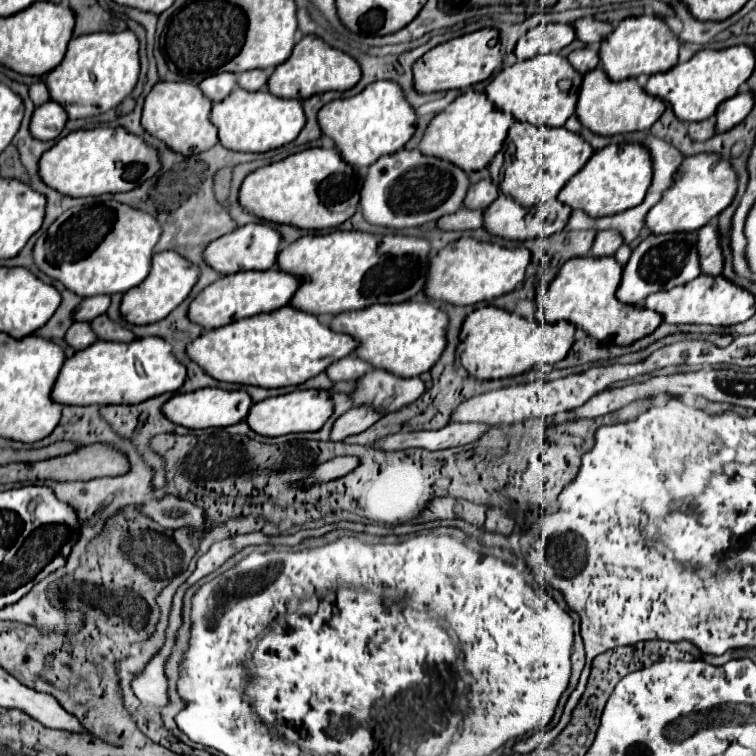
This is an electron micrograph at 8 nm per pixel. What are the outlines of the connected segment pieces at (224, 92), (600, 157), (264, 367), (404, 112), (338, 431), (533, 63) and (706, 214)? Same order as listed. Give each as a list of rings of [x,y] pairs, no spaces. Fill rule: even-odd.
[[[230,72],[214,74],[200,82],[200,90],[204,92],[204,96],[208,96],[214,102],[224,100],[234,88],[236,88],[236,74],[230,74]]]
[[[638,142],[610,144],[598,150],[588,160],[588,164],[576,176],[572,176],[570,184],[566,184],[560,190],[558,200],[568,204],[570,208],[584,210],[592,218],[612,216],[612,214],[618,214],[642,204],[652,184],[652,176],[654,176],[654,166],[652,166],[652,156],[648,148],[644,148]]]
[[[294,306],[278,308],[270,314],[236,320],[224,328],[204,332],[188,346],[188,356],[220,382],[234,382],[262,388],[300,386],[306,380],[326,372],[330,364],[356,352],[358,340],[334,332],[318,320],[318,316],[302,312]]]
[[[390,80],[372,82],[360,94],[332,100],[318,112],[324,136],[330,136],[336,142],[336,148],[350,166],[372,166],[380,156],[404,148],[416,132],[416,120],[416,110],[406,100],[404,90]]]
[[[372,406],[352,408],[334,422],[334,430],[332,430],[330,438],[332,440],[344,440],[346,436],[360,434],[360,432],[368,430],[372,424],[376,424],[376,420],[380,420],[382,416],[384,416],[384,412],[380,412]]]
[[[538,54],[536,58],[516,62],[510,68],[504,68],[486,88],[488,100],[496,104],[496,108],[510,112],[520,122],[530,122],[536,126],[564,126],[570,116],[576,114],[576,96],[578,86],[582,82],[582,74],[568,64],[568,58],[562,54]],[[562,78],[570,78],[576,88],[564,92],[558,88]]]
[[[714,152],[690,156],[682,162],[680,170],[676,172],[674,186],[666,190],[662,200],[648,212],[646,226],[650,228],[652,234],[700,230],[734,202],[736,192],[738,192],[738,176],[732,164],[728,164],[728,160],[716,156]]]

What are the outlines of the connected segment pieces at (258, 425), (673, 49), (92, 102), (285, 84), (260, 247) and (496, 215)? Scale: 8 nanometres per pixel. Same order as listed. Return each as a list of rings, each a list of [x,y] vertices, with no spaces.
[[[294,390],[290,394],[282,394],[282,396],[274,396],[274,398],[256,402],[252,406],[252,412],[246,416],[246,422],[254,432],[258,432],[262,436],[284,436],[284,434],[292,434],[292,432],[318,432],[328,422],[332,412],[334,412],[334,402],[326,390]]]
[[[660,16],[626,18],[600,46],[602,68],[614,82],[636,78],[640,74],[652,76],[658,72],[666,72],[678,64],[678,54],[680,54],[680,40],[676,40],[676,34],[668,28],[664,18]]]
[[[132,30],[124,32],[98,32],[72,38],[68,52],[60,66],[46,78],[52,100],[62,104],[68,116],[88,118],[116,108],[138,84],[140,74],[140,42]]]
[[[304,36],[294,46],[292,56],[284,64],[276,66],[274,74],[268,80],[268,88],[274,96],[280,96],[280,98],[306,100],[314,94],[328,92],[328,90],[350,90],[358,84],[360,78],[362,78],[362,68],[352,56],[332,48],[318,36]]]
[[[254,222],[240,226],[234,232],[224,234],[222,238],[208,244],[208,248],[204,250],[204,258],[220,274],[236,274],[240,270],[268,270],[274,268],[278,262],[278,254],[282,250],[280,244],[282,244],[282,234],[276,228],[264,222]]]
[[[500,194],[486,210],[484,210],[484,228],[508,240],[526,240],[530,236],[528,224],[532,220],[534,210],[520,206],[508,194]]]

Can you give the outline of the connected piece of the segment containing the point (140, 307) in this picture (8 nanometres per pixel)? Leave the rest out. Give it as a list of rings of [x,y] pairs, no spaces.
[[[168,250],[168,252],[156,254],[152,258],[152,270],[150,270],[148,278],[140,286],[136,286],[124,294],[122,306],[120,306],[122,318],[130,324],[152,324],[152,322],[162,320],[188,298],[198,276],[200,276],[200,268],[196,268],[190,260],[184,260],[184,256],[180,256],[178,252]]]

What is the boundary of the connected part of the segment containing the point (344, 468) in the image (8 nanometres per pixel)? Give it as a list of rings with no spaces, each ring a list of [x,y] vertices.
[[[340,456],[340,458],[328,460],[328,462],[320,464],[310,478],[304,480],[304,486],[314,484],[314,482],[328,482],[328,480],[340,478],[340,476],[348,474],[350,470],[354,470],[356,466],[358,466],[358,458],[352,458],[352,456]]]

